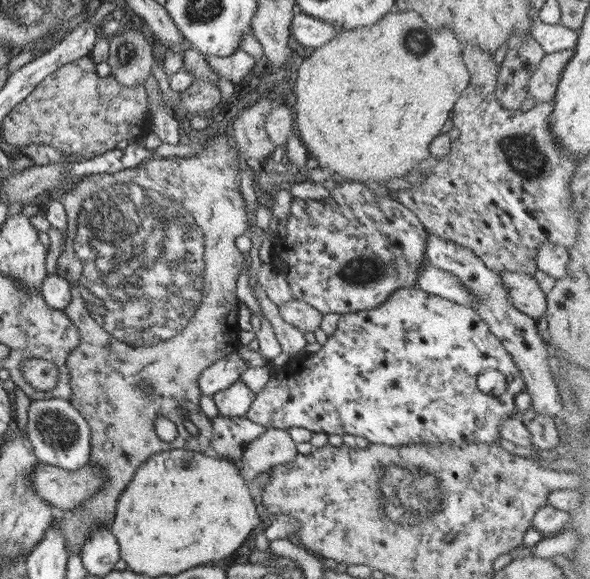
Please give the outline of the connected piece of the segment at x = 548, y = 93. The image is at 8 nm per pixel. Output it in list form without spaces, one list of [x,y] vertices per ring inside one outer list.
[[[573,49],[558,50],[558,52],[551,52],[550,54],[545,53],[530,80],[528,80],[526,104],[552,103],[562,70],[572,55]]]

